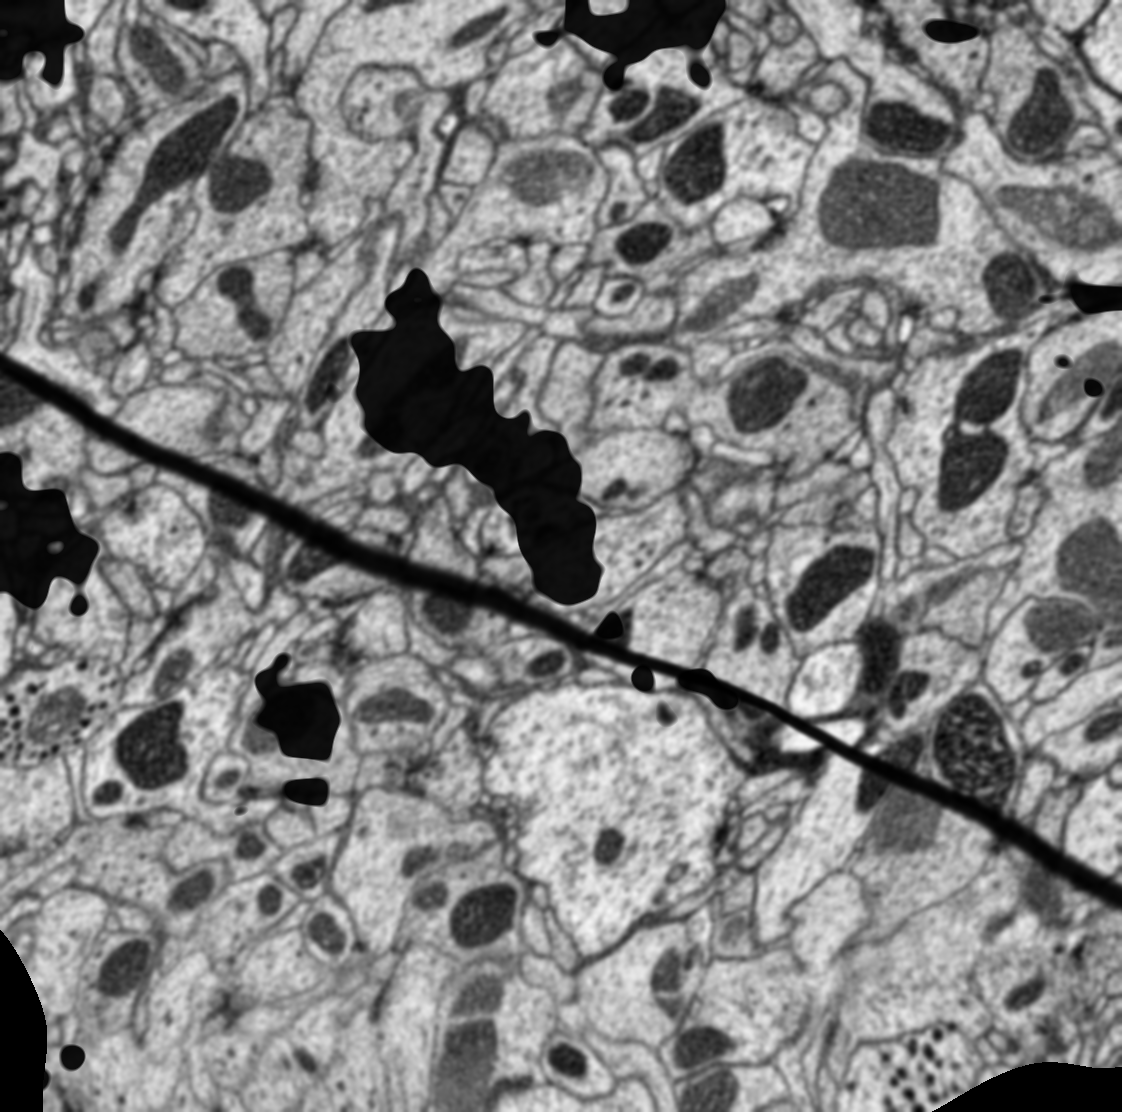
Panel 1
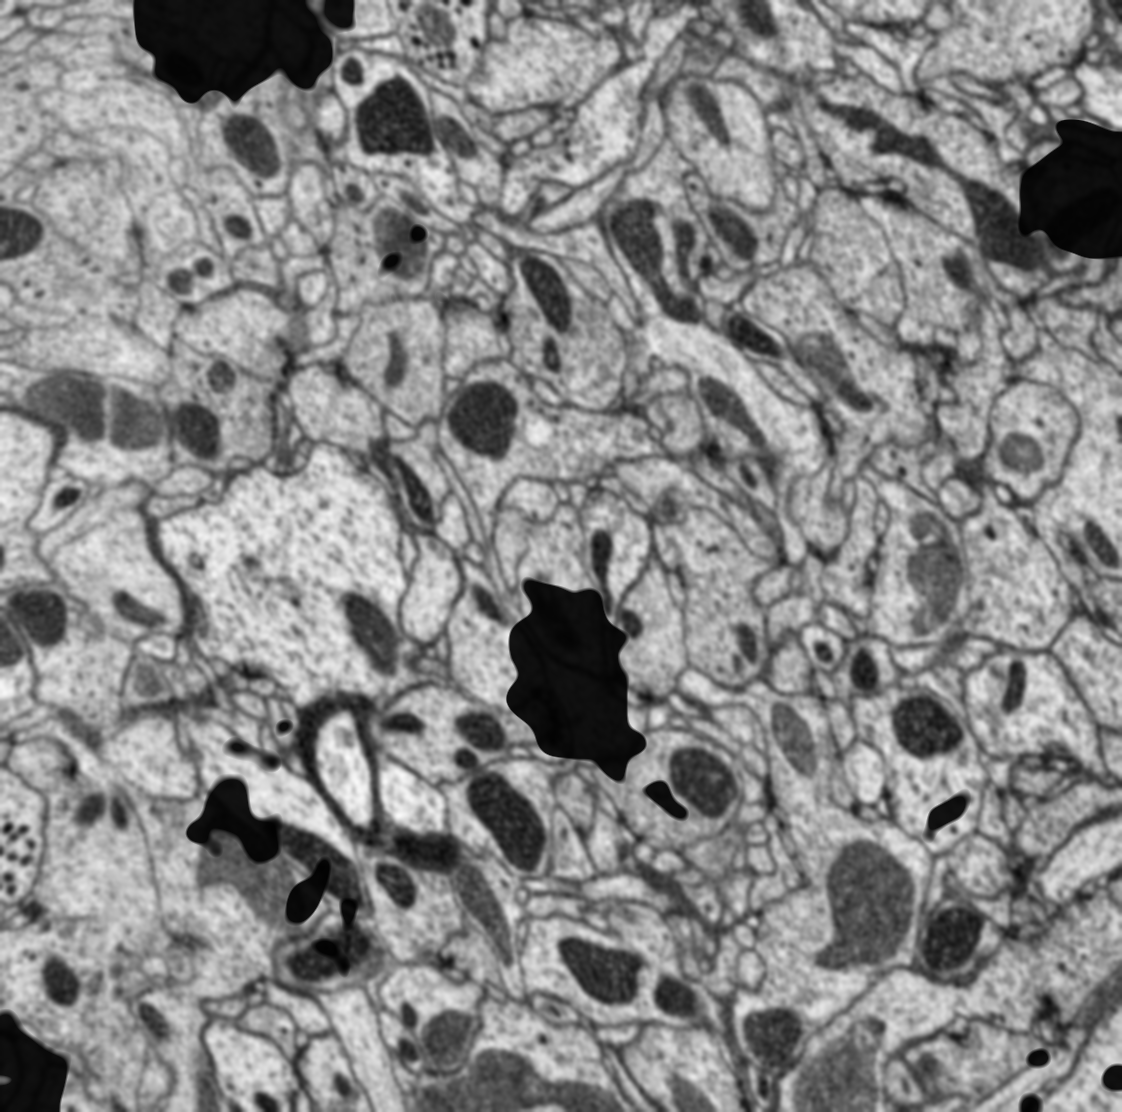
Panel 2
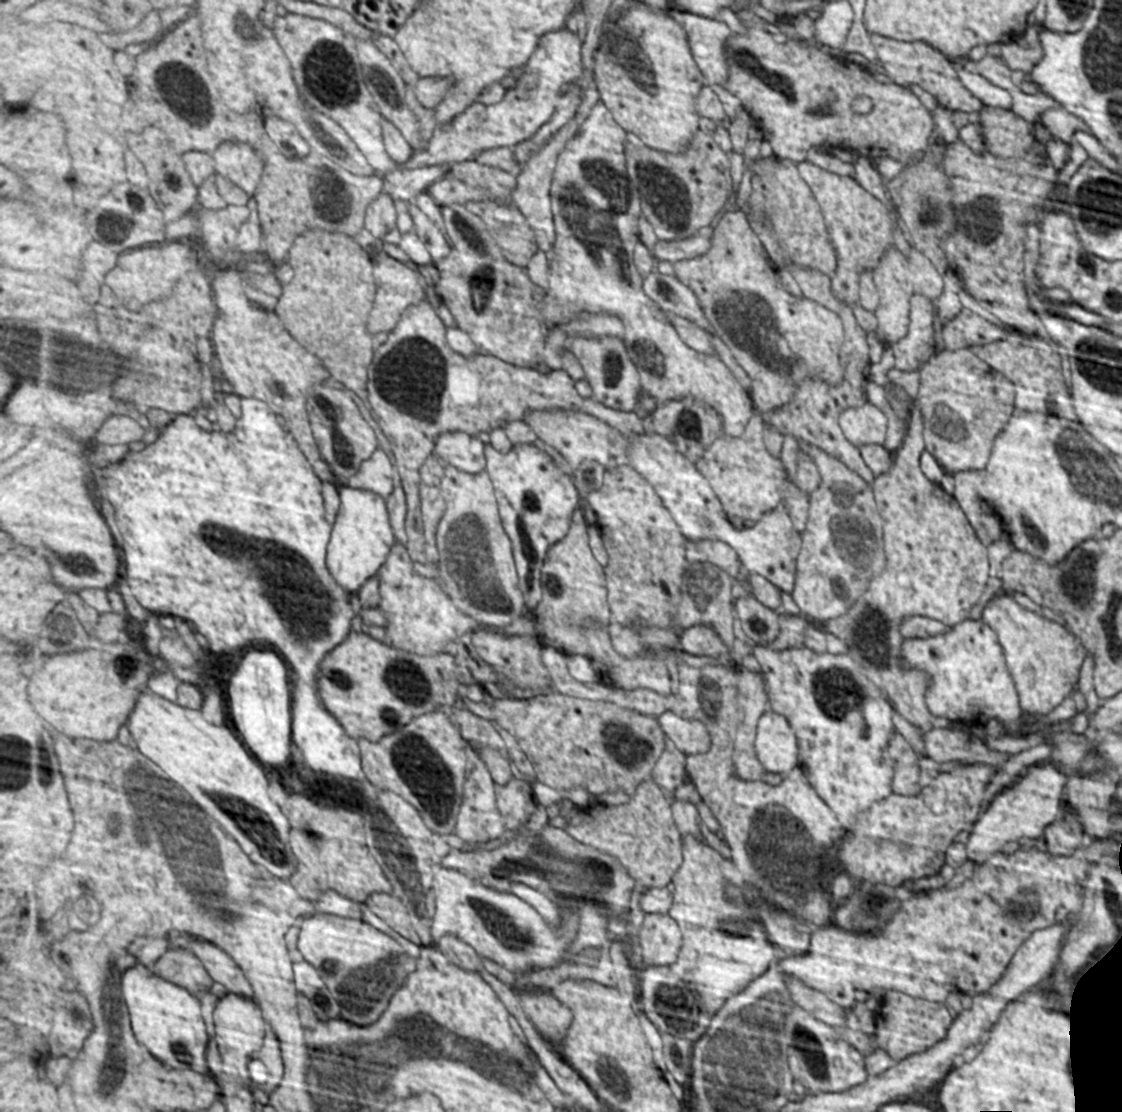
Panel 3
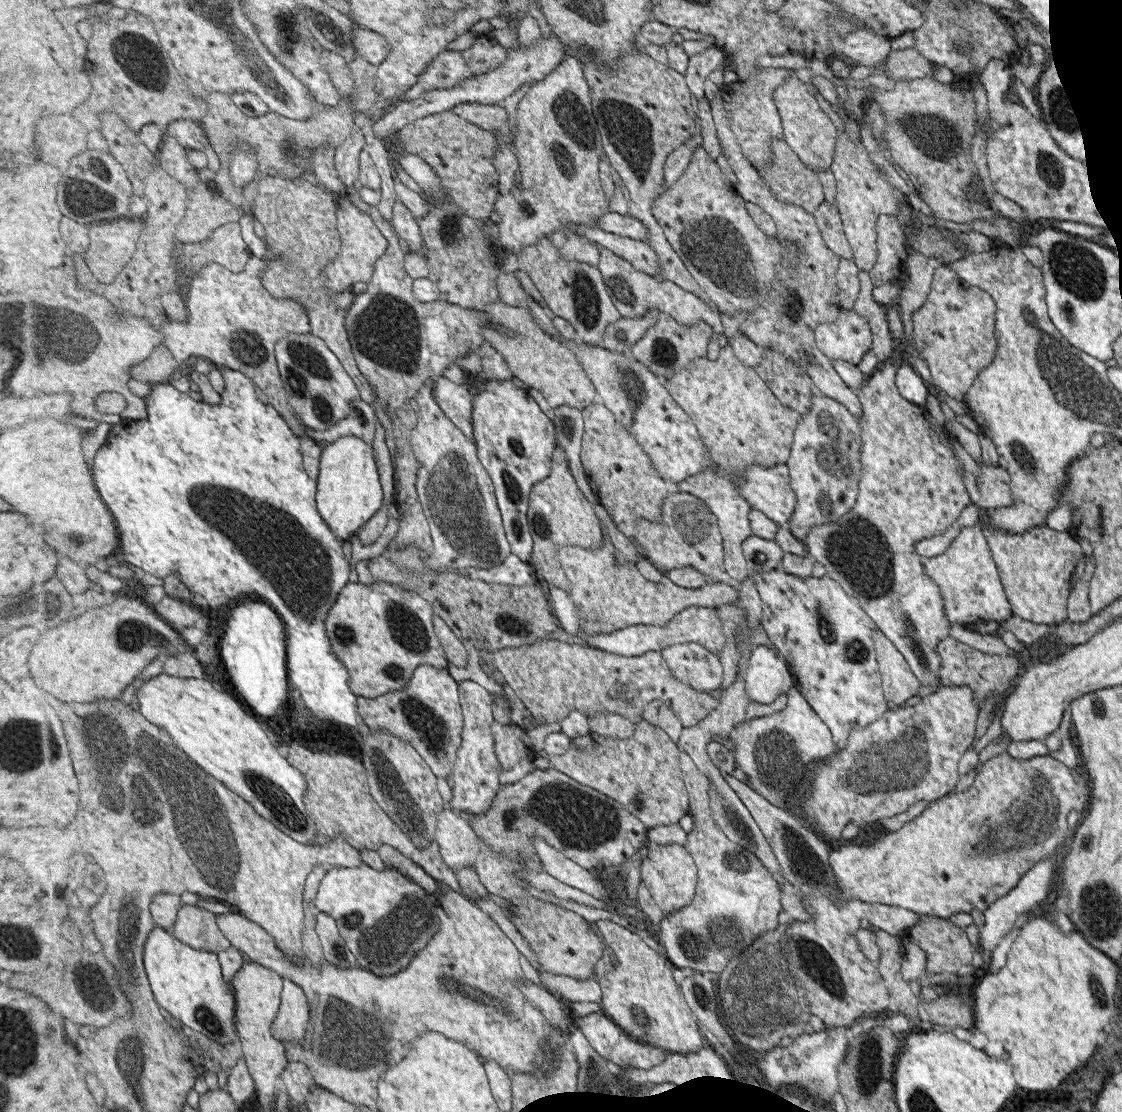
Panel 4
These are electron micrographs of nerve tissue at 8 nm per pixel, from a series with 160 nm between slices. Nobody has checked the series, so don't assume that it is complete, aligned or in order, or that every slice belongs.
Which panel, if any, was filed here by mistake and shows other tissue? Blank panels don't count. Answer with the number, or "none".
none

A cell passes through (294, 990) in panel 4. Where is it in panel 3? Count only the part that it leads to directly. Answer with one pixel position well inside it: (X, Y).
(271, 1055)

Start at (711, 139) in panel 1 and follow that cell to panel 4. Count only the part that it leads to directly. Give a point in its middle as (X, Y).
(822, 631)

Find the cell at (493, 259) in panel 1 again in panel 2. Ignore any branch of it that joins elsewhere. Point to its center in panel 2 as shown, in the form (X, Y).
(845, 581)

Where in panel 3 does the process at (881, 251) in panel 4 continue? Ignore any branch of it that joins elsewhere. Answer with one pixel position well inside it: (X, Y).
(913, 352)

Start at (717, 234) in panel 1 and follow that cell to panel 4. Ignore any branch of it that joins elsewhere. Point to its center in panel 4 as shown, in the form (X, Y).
(767, 678)

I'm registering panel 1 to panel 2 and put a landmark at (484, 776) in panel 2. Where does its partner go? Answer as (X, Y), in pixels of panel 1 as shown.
(782, 622)

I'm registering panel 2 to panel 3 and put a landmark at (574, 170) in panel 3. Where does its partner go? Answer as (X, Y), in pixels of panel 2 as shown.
(632, 205)

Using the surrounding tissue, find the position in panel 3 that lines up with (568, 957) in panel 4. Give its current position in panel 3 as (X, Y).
(541, 1010)

